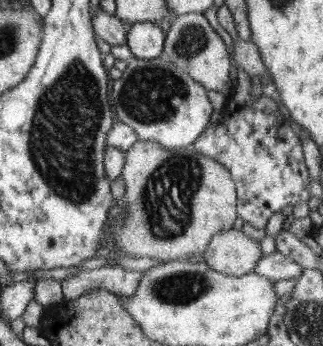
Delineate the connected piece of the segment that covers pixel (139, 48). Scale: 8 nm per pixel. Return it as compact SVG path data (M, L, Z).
M141 22L131 25L128 29L127 44L132 54L139 59L154 59L164 52L167 34L151 22Z

